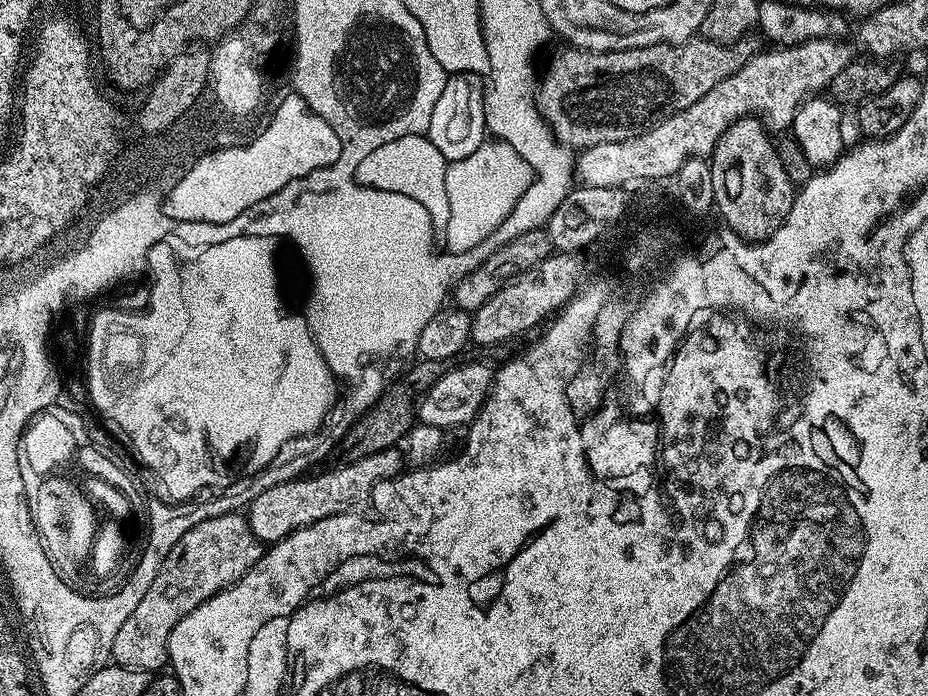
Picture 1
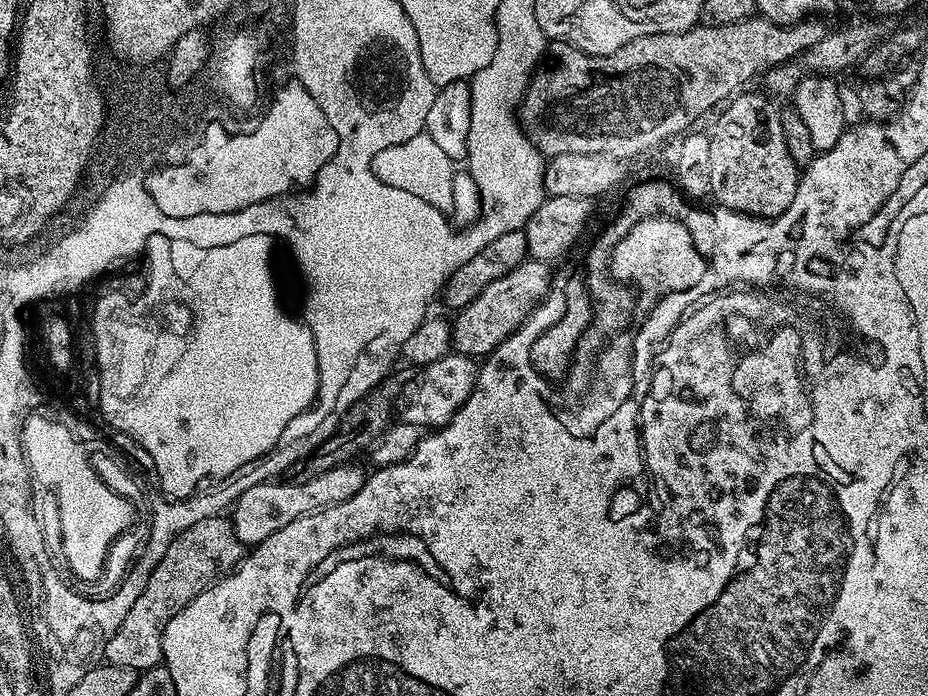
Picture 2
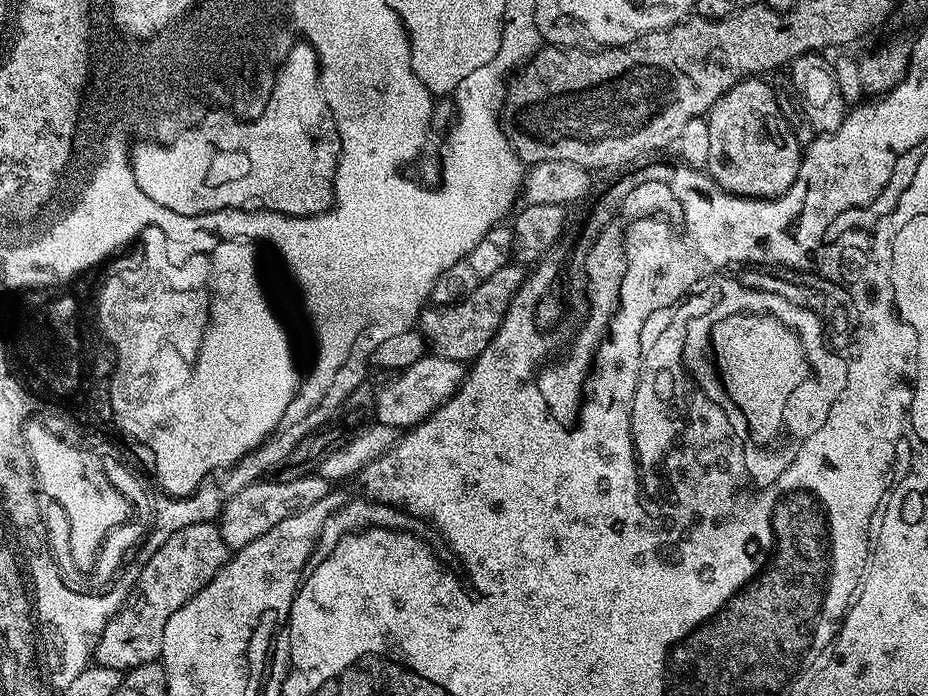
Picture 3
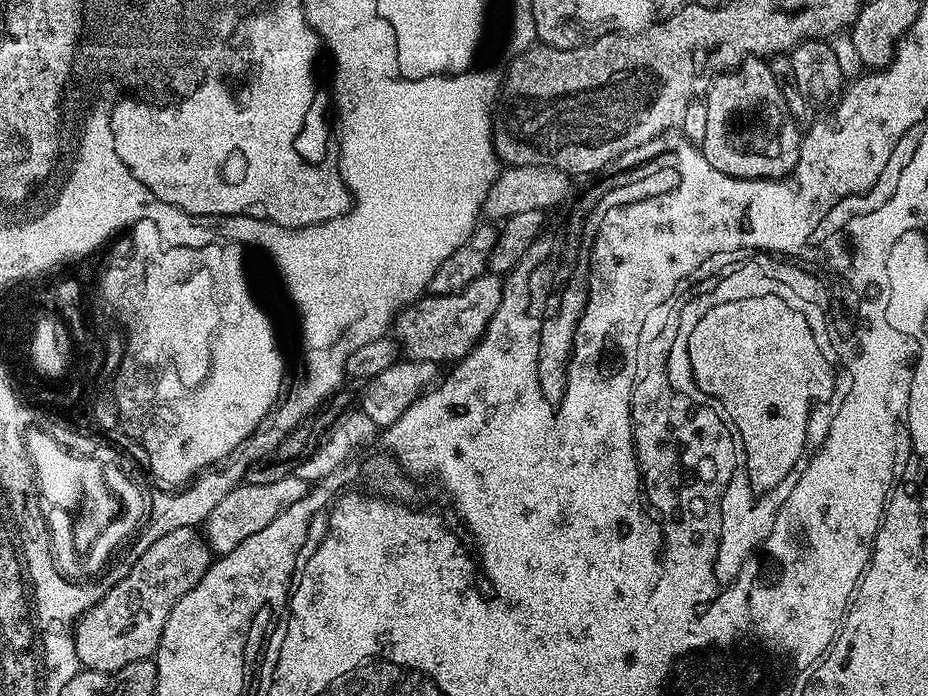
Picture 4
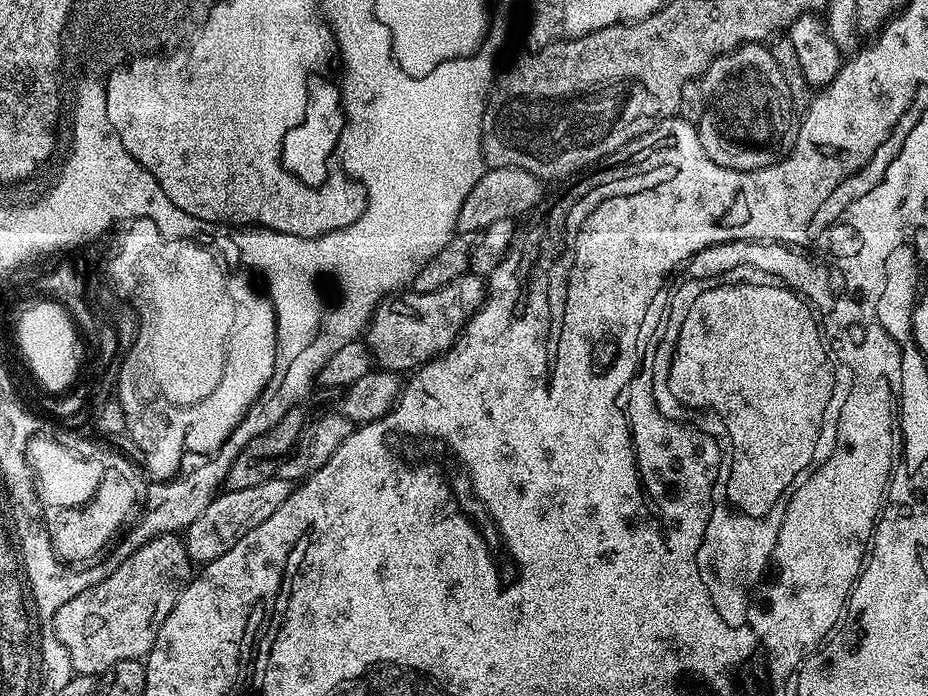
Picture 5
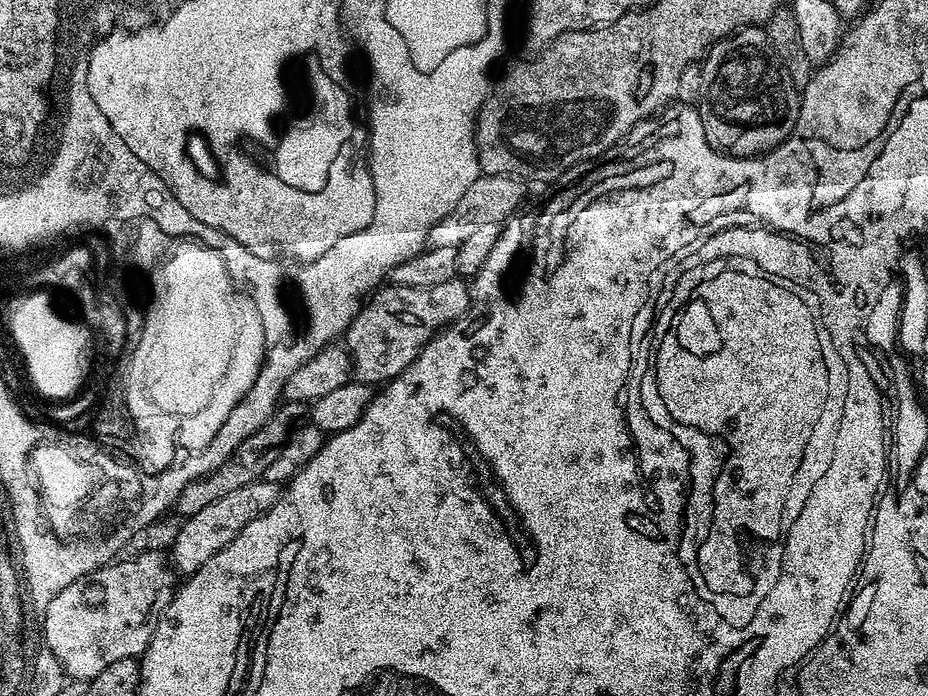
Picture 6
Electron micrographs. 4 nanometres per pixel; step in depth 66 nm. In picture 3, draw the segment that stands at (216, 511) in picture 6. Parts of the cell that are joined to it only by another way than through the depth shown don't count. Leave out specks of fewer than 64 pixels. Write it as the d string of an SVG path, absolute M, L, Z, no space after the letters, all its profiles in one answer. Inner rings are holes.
M319 474L299 476L293 480L281 480L279 478L261 478L246 486L234 494L229 501L225 502L222 515L218 520L218 527L226 546L230 550L250 546L254 538L262 538L278 522L282 522L293 512L306 510L306 506L314 506L323 496L330 491L330 481L322 478Z

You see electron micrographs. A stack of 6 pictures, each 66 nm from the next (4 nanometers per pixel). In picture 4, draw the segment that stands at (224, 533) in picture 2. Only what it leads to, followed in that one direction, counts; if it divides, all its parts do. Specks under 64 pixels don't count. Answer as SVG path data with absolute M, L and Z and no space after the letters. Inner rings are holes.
M195 527L172 530L154 542L144 554L135 557L126 575L76 621L76 656L80 659L81 665L89 672L111 674L122 670L122 666L130 666L130 662L155 657L156 647L160 645L162 638L162 630L166 626L166 618L170 618L170 610L174 610L182 594L190 594L190 590L198 586L202 574L206 574L213 559L214 553L209 548L208 541Z

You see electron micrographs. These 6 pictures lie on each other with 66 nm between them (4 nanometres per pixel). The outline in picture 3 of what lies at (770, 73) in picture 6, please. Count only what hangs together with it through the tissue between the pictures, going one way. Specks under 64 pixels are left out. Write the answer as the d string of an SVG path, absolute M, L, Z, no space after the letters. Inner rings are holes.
M749 78L738 82L726 90L726 94L722 94L722 98L718 98L716 105L706 113L710 130L707 175L711 176L717 189L735 196L752 196L756 200L774 200L790 190L790 186L794 186L794 178L798 178L802 159L802 145L794 138L782 110L778 110L773 85L768 85L766 81L764 78Z

